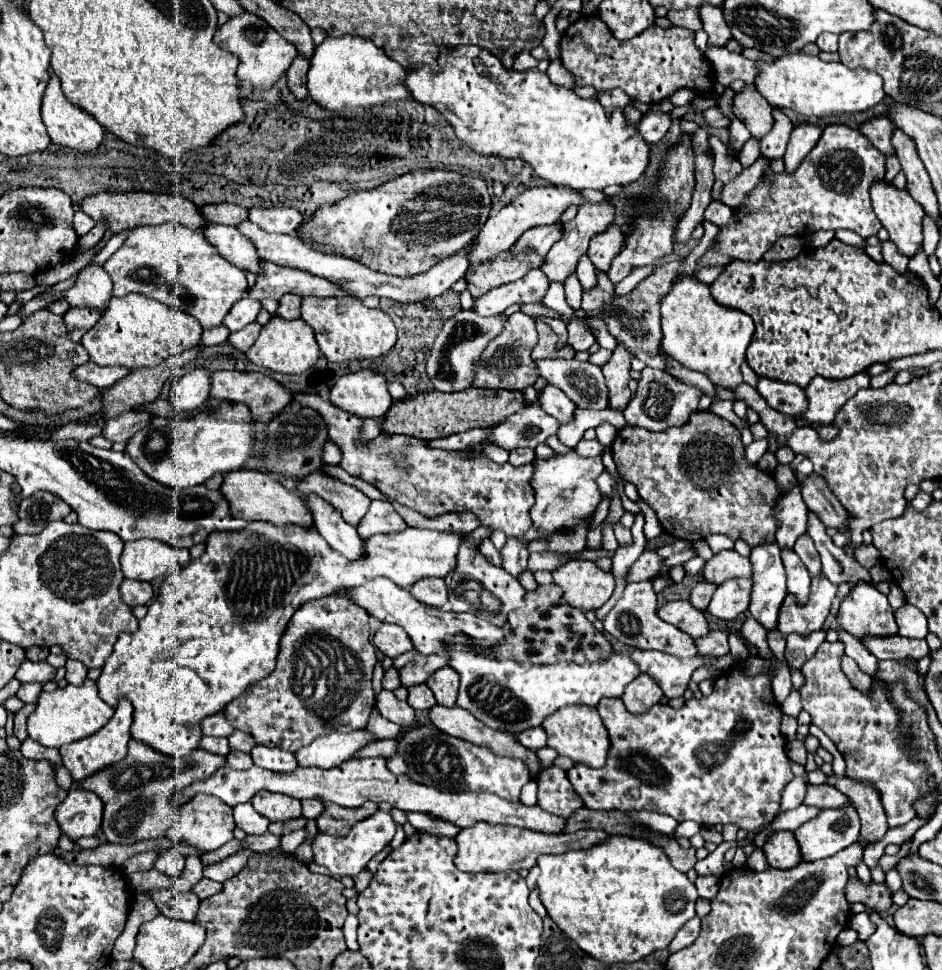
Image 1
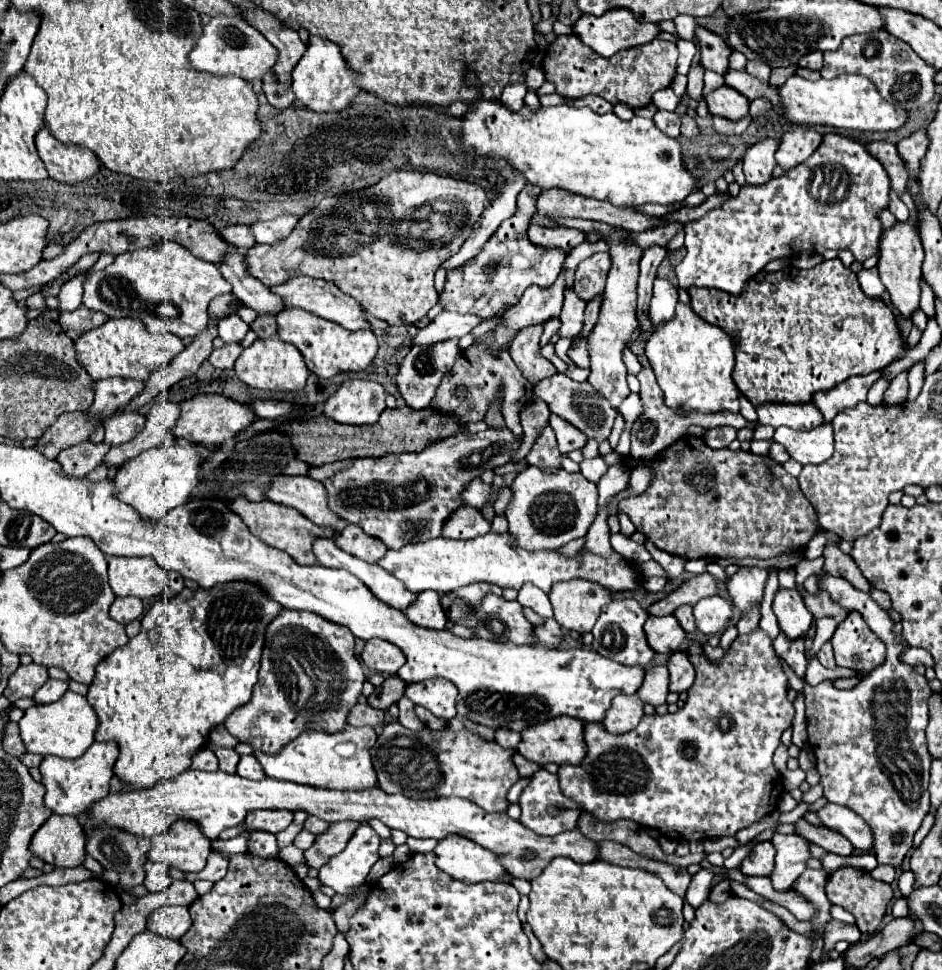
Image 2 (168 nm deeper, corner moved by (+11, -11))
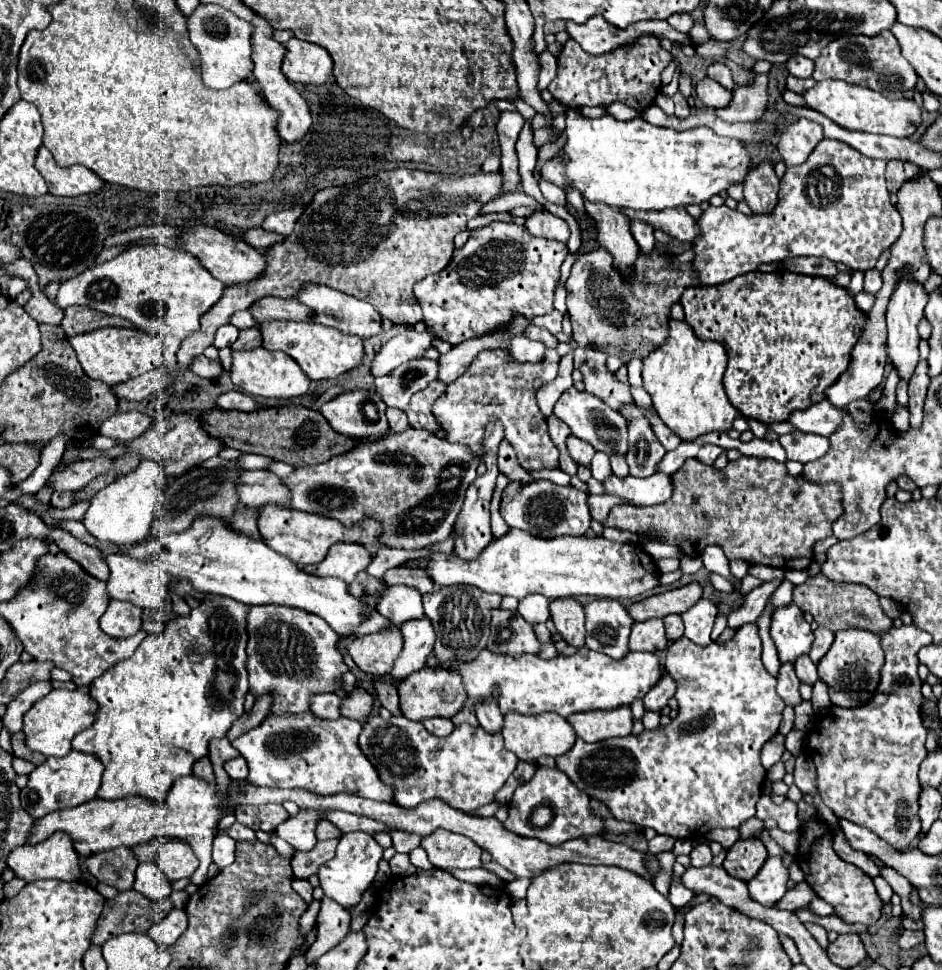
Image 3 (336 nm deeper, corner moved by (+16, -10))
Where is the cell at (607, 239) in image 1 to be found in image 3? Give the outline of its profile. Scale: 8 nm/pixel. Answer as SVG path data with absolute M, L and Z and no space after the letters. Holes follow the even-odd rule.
M596 248L580 254L566 280L568 290L568 314L572 322L572 338L580 344L596 344L608 354L614 352L640 352L644 358L650 350L660 346L668 336L670 306L680 300L684 288L698 286L696 274L690 264L672 268L668 254L654 250L652 256L642 256L634 264L634 286L628 288L620 280L620 274L612 268L612 256Z

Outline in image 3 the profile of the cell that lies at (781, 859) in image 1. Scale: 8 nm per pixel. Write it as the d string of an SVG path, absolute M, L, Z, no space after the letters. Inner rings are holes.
M746 838L746 840L738 840L728 850L724 868L732 878L740 878L748 882L758 874L766 858L768 858L768 852L764 844L758 838Z

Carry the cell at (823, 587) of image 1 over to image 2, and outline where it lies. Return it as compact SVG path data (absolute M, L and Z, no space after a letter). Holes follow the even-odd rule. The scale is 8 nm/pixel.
M779 635L773 641L775 653L777 657L781 657L797 677L803 679L805 669L807 669L807 659L805 659L805 647L803 647L803 639L797 639L797 643L789 643L789 639L785 639L785 635Z

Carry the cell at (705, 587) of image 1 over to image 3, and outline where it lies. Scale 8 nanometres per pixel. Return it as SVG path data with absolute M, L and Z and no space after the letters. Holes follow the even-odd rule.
M670 614L664 618L666 630L668 630L668 640L678 640L684 634L684 624L682 624L682 616L680 614Z

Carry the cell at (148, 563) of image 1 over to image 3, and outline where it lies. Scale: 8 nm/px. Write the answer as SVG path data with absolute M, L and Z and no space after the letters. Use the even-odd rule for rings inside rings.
M110 554L106 558L110 568L108 576L108 596L114 600L128 600L140 608L161 609L168 598L169 574L166 574L156 562L138 562L126 554Z

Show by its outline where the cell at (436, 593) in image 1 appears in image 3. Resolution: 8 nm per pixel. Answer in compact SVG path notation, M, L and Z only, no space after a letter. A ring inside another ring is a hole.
M428 616L416 622L404 622L400 630L404 636L404 648L392 670L392 676L398 682L426 666L426 658L430 656L436 642L436 632L434 632L432 622L428 622Z

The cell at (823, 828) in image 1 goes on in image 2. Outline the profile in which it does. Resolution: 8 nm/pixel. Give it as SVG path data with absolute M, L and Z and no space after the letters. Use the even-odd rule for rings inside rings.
M775 833L771 839L777 855L775 855L775 869L769 875L771 885L775 891L789 891L797 877L805 871L805 861L811 857L807 839L799 835L783 835Z

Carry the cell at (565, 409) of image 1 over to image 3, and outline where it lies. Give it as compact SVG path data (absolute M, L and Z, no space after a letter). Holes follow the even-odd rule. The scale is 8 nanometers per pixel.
M570 434L570 436L566 438L566 446L568 446L568 452L570 452L570 456L574 458L576 464L590 466L590 460L592 460L592 456L594 456L592 446L588 446L586 442L580 442L580 438L576 438L574 434Z

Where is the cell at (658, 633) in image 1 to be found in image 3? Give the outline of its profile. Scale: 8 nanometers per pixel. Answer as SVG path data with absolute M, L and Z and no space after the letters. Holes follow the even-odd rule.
M592 600L586 610L586 648L610 658L624 658L630 652L628 636L634 620L618 600Z

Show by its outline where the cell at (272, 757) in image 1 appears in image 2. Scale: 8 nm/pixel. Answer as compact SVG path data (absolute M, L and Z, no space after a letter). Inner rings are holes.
M243 755L239 759L239 765L237 765L237 775L245 777L245 779L265 779L263 771L261 771L261 765L257 763L257 759L253 759L253 755Z

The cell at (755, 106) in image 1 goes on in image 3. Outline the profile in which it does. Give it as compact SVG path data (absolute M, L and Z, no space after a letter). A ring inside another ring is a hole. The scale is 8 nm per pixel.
M704 78L700 84L696 84L696 96L708 108L724 108L732 102L732 92L714 82L712 78Z

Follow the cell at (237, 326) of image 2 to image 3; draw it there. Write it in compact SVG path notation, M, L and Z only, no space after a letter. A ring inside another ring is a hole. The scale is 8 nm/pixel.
M228 324L228 326L220 326L220 330L216 332L216 340L214 340L214 346L216 348L224 348L224 346L232 346L238 338L238 328Z

